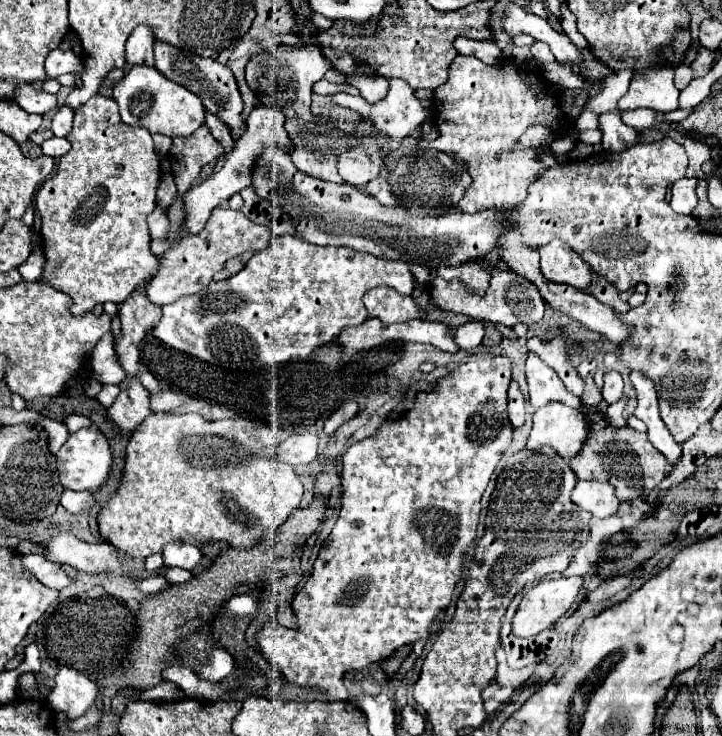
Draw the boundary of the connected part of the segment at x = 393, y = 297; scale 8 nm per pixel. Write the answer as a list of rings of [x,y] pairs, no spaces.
[[[388,285],[366,291],[364,305],[370,317],[378,317],[384,323],[398,323],[406,319],[420,319],[420,307],[414,305],[410,295],[400,295]]]

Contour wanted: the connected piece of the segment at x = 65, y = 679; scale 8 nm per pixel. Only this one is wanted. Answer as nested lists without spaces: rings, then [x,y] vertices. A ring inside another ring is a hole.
[[[62,665],[54,681],[56,685],[48,695],[48,703],[54,711],[66,713],[68,719],[83,716],[98,697],[96,683],[72,667]]]

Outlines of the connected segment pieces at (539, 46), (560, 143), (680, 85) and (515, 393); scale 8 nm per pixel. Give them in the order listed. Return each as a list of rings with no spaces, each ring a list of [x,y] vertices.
[[[535,41],[532,45],[531,54],[533,58],[537,60],[544,60],[544,61],[554,61],[554,55],[552,55],[552,51],[550,51],[550,47],[546,45],[546,43],[541,41]]]
[[[558,137],[558,139],[550,145],[550,151],[552,151],[554,157],[560,157],[560,155],[570,153],[570,151],[574,149],[574,145],[576,145],[576,141],[574,141],[572,137]]]
[[[680,64],[674,69],[674,84],[679,91],[682,91],[693,79],[693,71],[690,65]]]
[[[512,381],[510,393],[508,393],[508,419],[514,427],[520,427],[524,425],[524,415],[526,415],[526,399],[520,391],[520,385]]]

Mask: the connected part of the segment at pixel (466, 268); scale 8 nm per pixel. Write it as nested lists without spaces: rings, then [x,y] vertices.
[[[464,263],[458,267],[438,267],[438,273],[444,279],[460,279],[468,283],[474,291],[484,293],[488,285],[488,269],[490,267],[480,267],[478,263]]]

